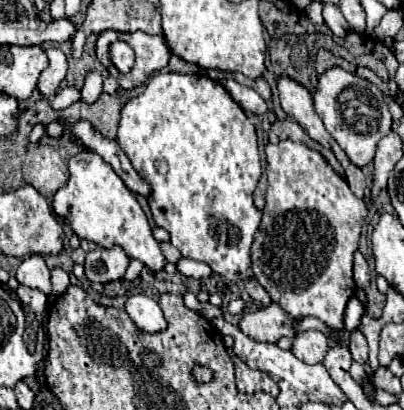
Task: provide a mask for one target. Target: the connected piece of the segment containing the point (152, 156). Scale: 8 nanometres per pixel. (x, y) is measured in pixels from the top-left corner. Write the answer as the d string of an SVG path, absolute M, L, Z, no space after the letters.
M155 74L143 94L123 104L119 130L119 146L127 152L133 168L153 186L149 206L157 226L171 234L171 244L185 258L209 264L213 272L231 282L247 280L251 266L249 248L261 222L261 212L253 206L253 190L261 176L261 162L255 126L225 86L199 74Z

